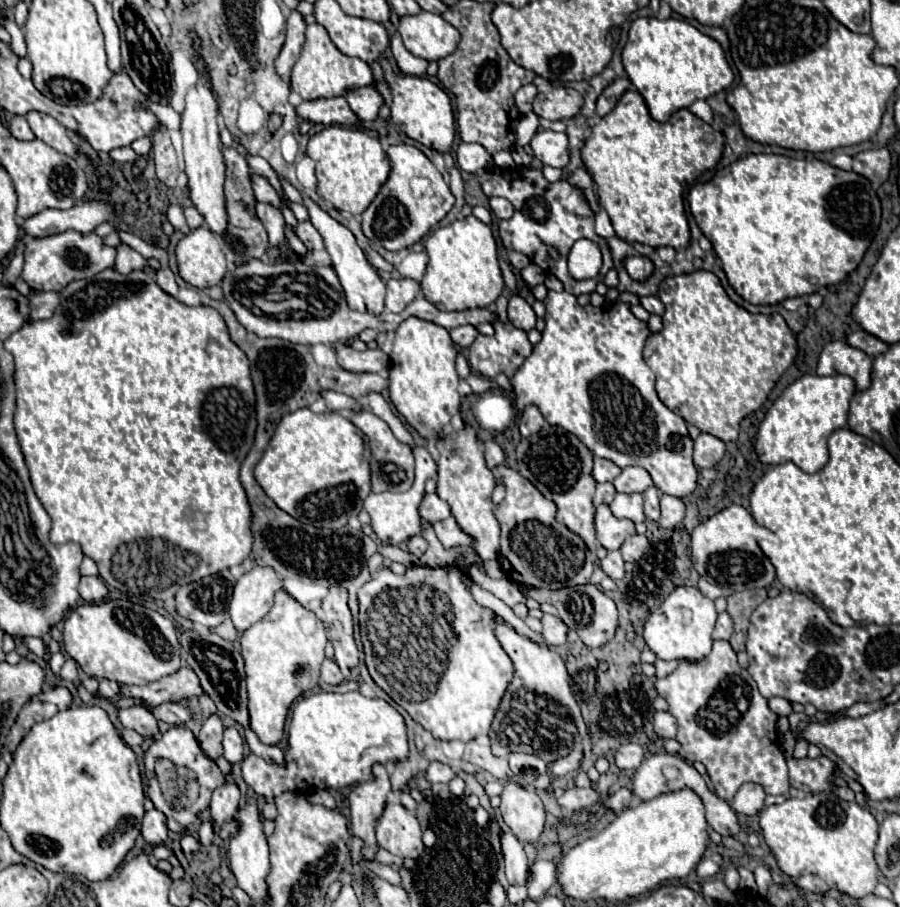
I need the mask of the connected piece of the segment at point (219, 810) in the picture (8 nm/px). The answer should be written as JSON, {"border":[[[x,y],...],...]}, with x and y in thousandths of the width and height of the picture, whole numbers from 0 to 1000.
{"border":[[[252,862],[248,867],[243,867],[239,873],[237,873],[237,880],[234,880],[234,902],[237,906],[254,906],[266,889],[266,867],[261,862]]]}

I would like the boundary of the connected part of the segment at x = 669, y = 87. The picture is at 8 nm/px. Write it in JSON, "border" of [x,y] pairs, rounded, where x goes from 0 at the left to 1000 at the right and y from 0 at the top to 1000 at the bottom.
{"border":[[[708,20],[699,31],[690,68],[701,93],[717,108],[723,130],[732,135],[741,135],[754,119],[766,119],[772,110],[783,110],[814,90],[814,79],[799,46],[781,40],[774,31],[754,20]]]}

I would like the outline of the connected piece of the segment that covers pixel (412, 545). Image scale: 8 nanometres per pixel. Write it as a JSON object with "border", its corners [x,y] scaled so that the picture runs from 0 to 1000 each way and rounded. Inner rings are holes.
{"border":[[[466,589],[466,591],[457,591],[457,595],[452,595],[452,609],[457,609],[459,613],[468,613],[470,609],[474,606],[474,598],[472,593]]]}

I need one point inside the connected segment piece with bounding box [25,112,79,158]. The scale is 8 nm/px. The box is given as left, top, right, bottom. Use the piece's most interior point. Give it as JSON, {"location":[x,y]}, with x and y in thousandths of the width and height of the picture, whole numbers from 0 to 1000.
{"location":[51,141]}

